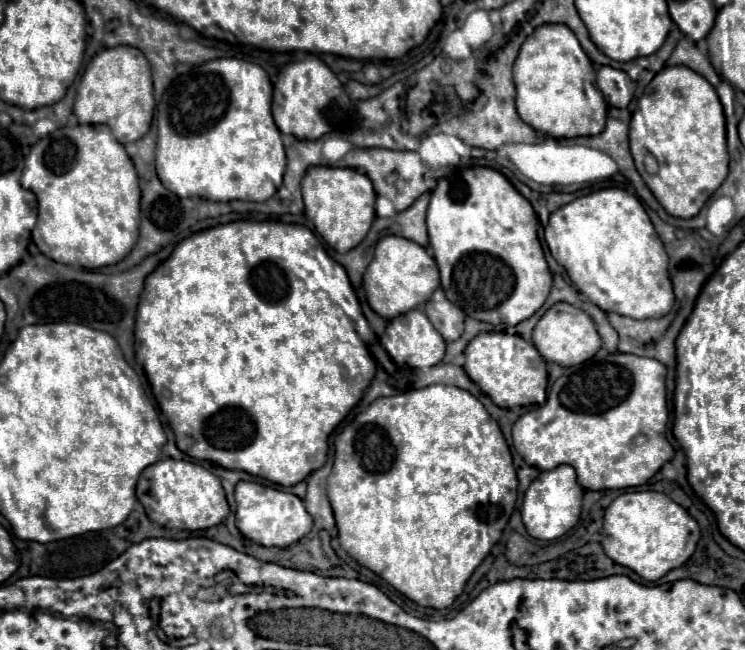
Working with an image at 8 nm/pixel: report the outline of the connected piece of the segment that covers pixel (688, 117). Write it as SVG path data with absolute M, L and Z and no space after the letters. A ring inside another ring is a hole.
M668 66L654 76L638 100L629 132L632 158L644 160L646 152L656 158L654 152L658 152L660 144L662 154L656 158L660 166L658 174L646 174L640 162L636 162L636 166L662 208L676 218L694 218L728 175L726 118L722 104L712 84L686 66Z

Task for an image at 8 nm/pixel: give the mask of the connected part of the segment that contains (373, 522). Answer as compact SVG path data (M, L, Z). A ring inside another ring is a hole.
M434 384L426 388L407 390L388 398L376 398L336 436L334 452L336 452L336 468L332 466L332 472L328 476L328 500L332 508L336 506L334 518L336 518L340 546L356 562L360 562L362 566L384 578L390 586L394 586L412 602L426 608L448 608L462 594L468 578L478 568L478 564L486 558L490 548L500 540L518 496L518 478L516 478L516 468L512 464L512 454L496 420L486 412L482 402L476 396L472 396L468 390L446 386L446 384Z

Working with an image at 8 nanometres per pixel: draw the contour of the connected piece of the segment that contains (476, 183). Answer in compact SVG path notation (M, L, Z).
M474 166L440 178L432 190L428 214L426 214L430 250L440 268L442 288L452 304L462 308L466 316L492 324L510 324L530 318L548 298L552 288L552 272L544 258L542 244L538 240L538 216L532 204L516 192L516 188L496 170Z

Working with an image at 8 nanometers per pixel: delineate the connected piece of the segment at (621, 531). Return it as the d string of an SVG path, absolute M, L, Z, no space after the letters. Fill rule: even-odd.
M636 490L620 494L604 514L602 548L608 558L634 570L648 582L660 580L666 572L682 566L696 550L700 540L698 522L662 492Z

